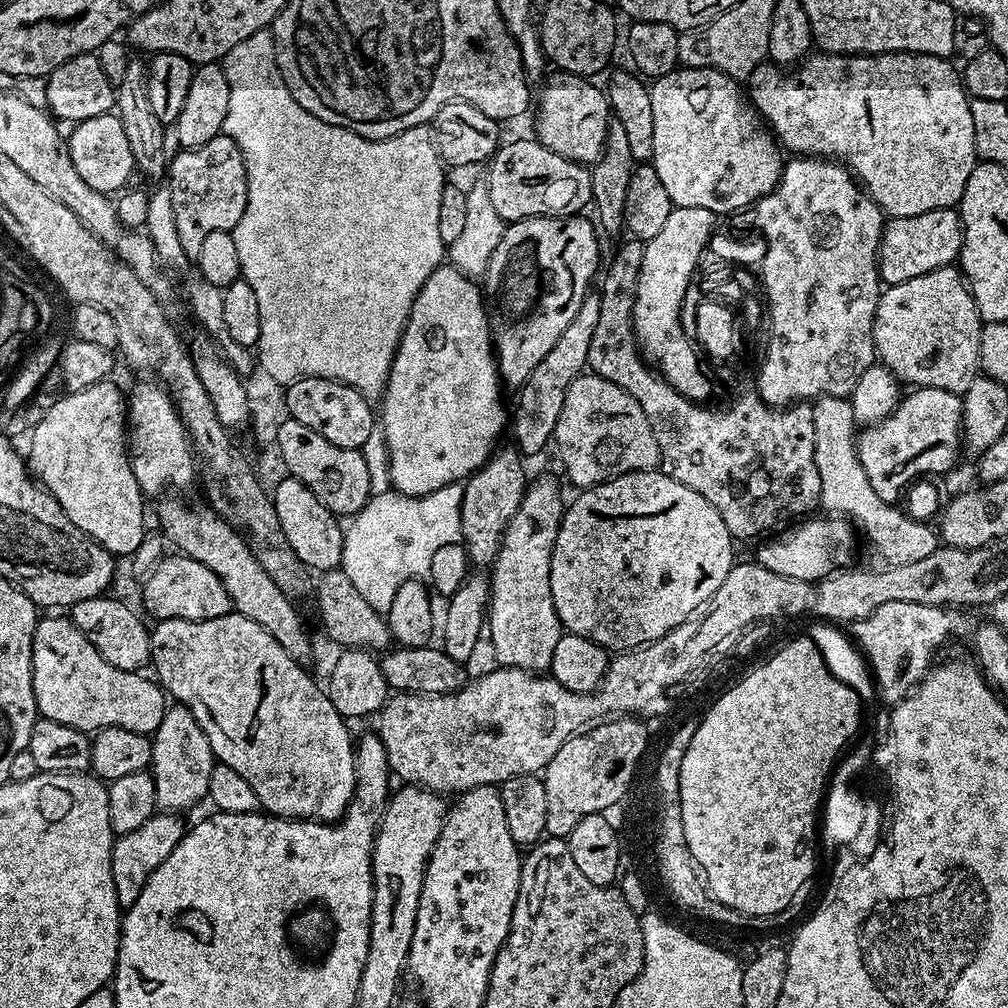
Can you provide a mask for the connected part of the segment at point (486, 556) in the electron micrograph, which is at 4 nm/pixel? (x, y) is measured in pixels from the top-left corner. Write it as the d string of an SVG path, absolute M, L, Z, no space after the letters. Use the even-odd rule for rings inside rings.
M497 447L490 459L475 474L463 481L462 494L462 543L468 550L469 561L473 565L491 566L500 549L500 538L504 535L510 518L520 505L524 496L526 479L524 480L524 464L519 451L515 447Z

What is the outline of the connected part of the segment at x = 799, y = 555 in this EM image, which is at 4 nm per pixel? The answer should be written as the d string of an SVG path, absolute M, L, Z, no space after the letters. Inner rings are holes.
M808 518L797 523L795 525L797 528L793 532L781 531L765 539L763 541L765 544L757 550L754 556L755 563L762 565L766 570L774 570L774 574L809 582L823 580L829 572L833 571L834 566L847 565L851 561L848 559L852 556L853 525L844 518L812 519Z

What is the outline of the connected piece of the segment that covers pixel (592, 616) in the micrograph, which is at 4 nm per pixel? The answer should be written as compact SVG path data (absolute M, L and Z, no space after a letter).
M649 470L615 476L613 480L583 489L577 496L580 497L573 504L571 501L564 509L558 538L554 542L554 550L550 558L550 594L554 598L554 610L558 614L561 625L571 635L590 638L606 650L631 650L639 648L641 644L653 644L654 641L663 638L667 632L674 630L674 626L692 619L694 613L704 607L704 603L712 597L714 590L718 590L718 586L726 582L726 574L730 574L734 563L732 557L734 538L726 530L726 522L722 522L722 514L718 514L718 510L714 510L714 506L710 506L710 502L706 502L702 494L690 490L690 486L682 486L682 482L670 478L665 472Z

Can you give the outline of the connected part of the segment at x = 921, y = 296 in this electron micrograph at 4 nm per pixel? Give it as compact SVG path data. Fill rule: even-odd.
M956 266L930 270L930 274L918 274L910 282L889 284L880 293L878 310L872 327L876 343L876 355L897 381L917 388L941 388L947 392L962 394L970 390L980 372L978 342L982 321L972 297L972 291Z

